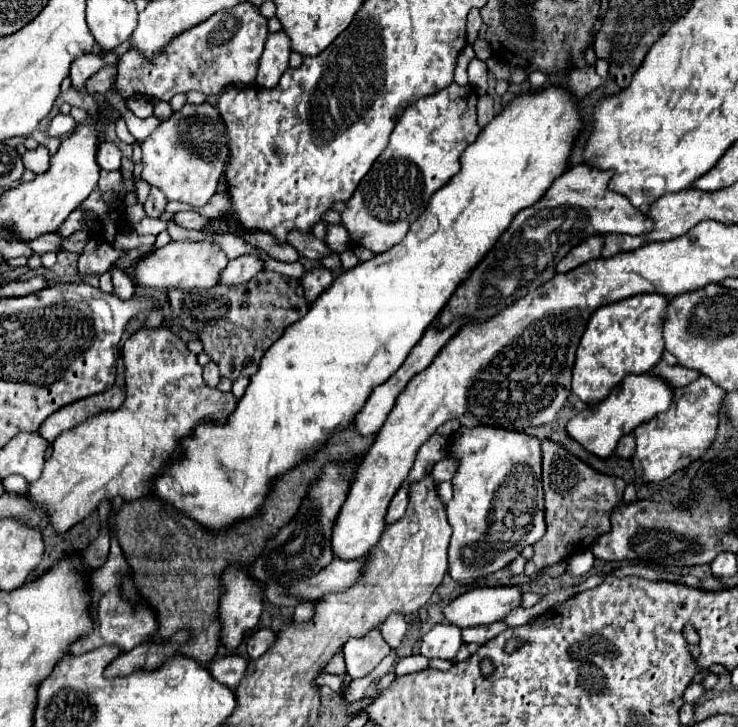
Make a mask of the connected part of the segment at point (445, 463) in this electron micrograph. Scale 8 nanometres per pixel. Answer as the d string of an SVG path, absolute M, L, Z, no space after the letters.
M443 458L439 460L433 468L431 468L431 476L437 480L437 482L443 482L443 480L451 480L455 470L457 470L457 458Z

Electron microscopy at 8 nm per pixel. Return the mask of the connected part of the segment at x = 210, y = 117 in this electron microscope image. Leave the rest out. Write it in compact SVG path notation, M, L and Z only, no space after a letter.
M185 104L169 120L161 122L155 132L143 142L141 178L159 188L167 200L177 200L189 206L205 206L215 194L225 164L229 160L227 132L219 112L211 104Z

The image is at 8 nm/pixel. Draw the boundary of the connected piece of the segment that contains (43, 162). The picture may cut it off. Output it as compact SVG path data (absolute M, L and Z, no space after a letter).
M45 146L25 152L21 160L23 160L23 166L35 174L43 174L49 168L49 152Z

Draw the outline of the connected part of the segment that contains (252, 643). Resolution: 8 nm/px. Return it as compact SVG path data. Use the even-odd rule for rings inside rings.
M259 628L247 640L247 652L255 660L255 658L263 656L273 642L275 642L275 632L271 628Z

